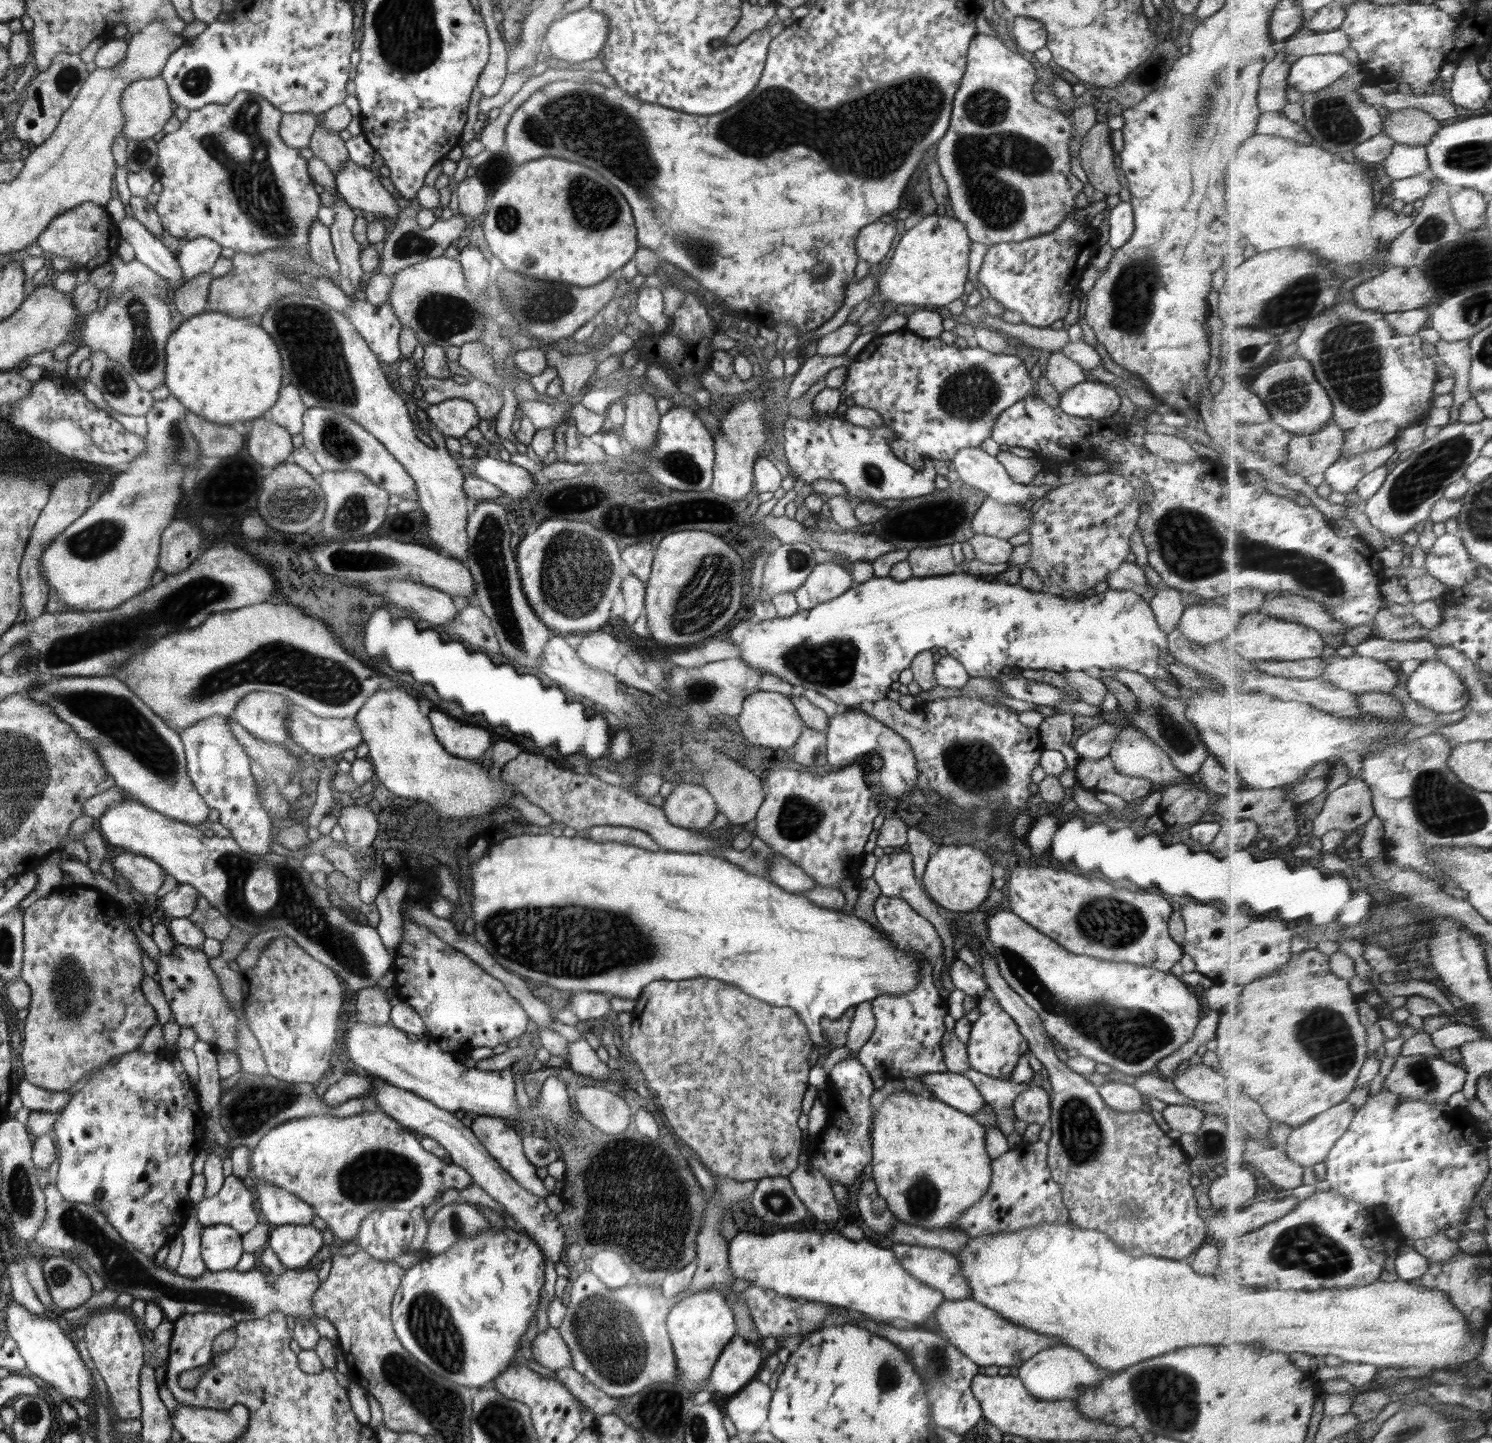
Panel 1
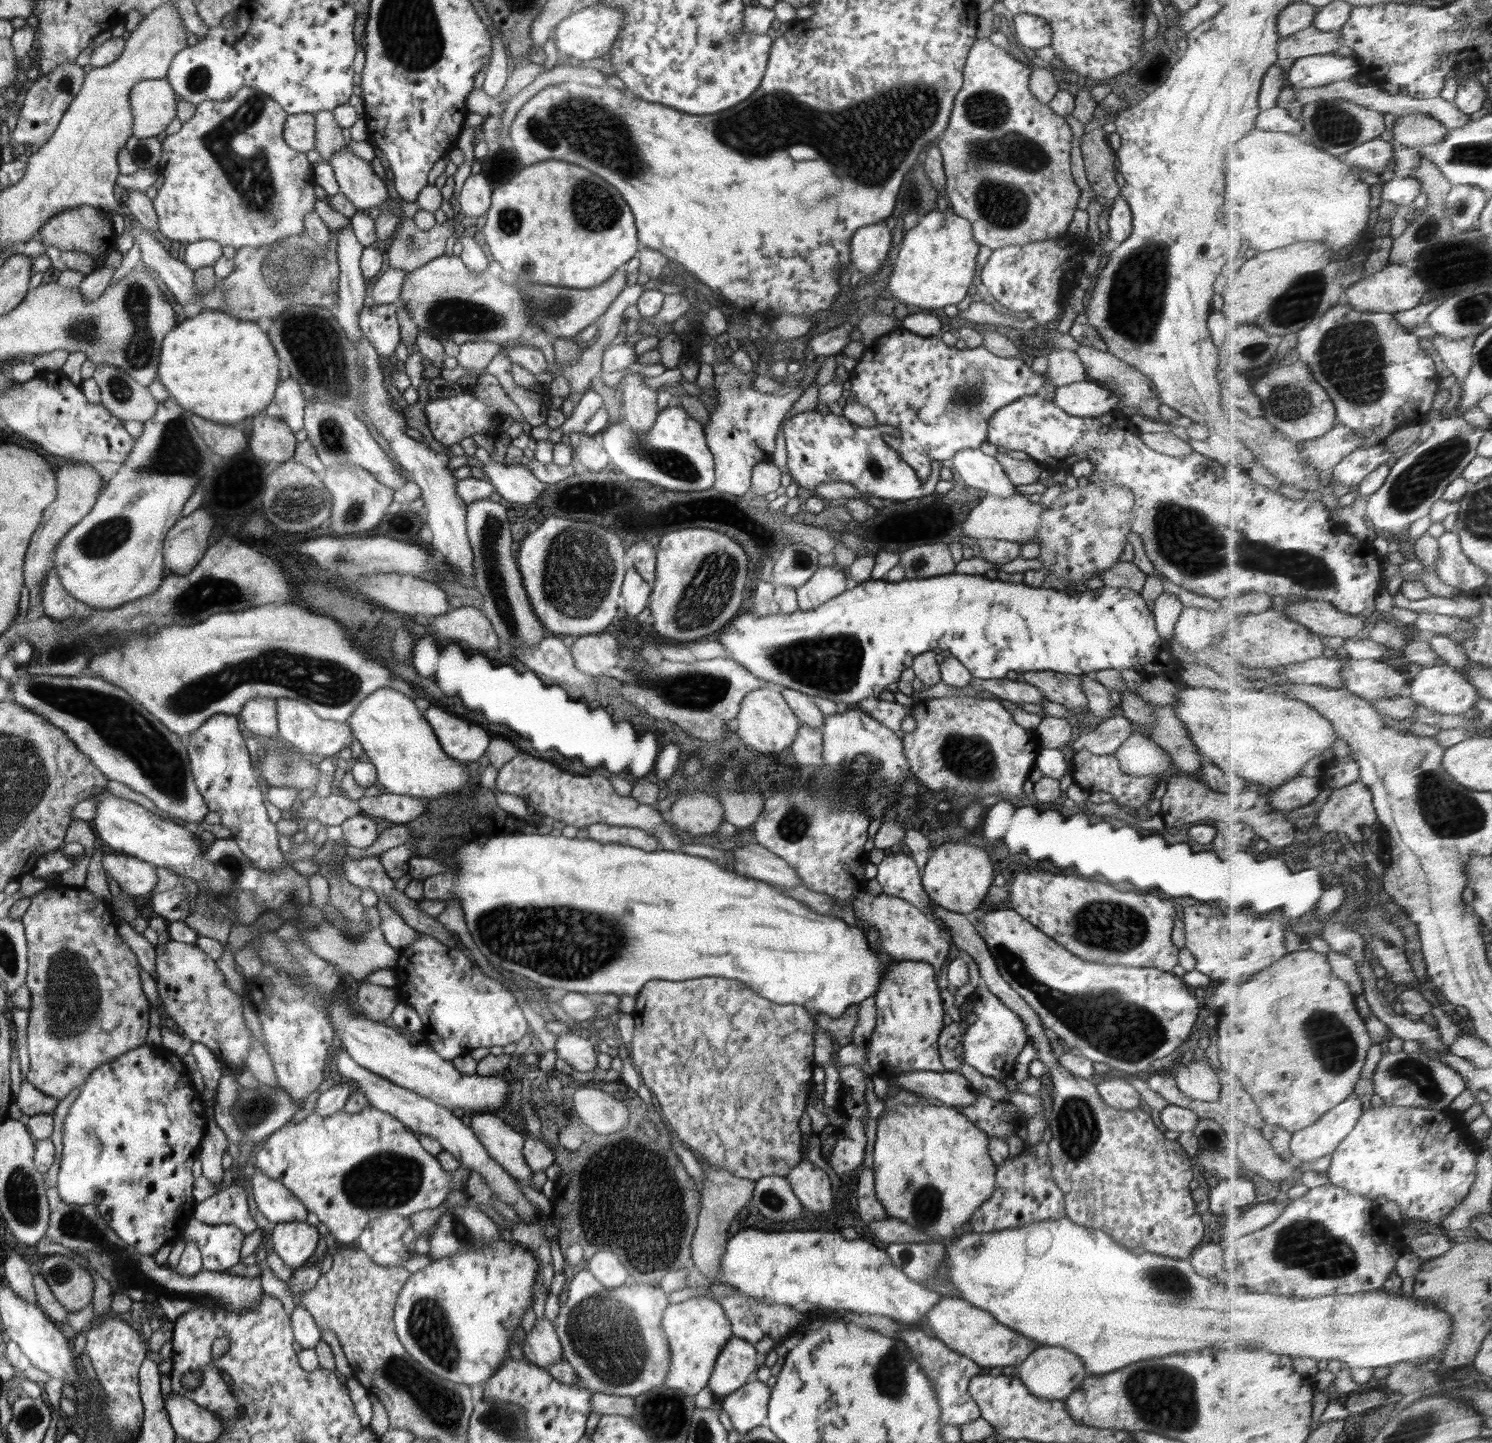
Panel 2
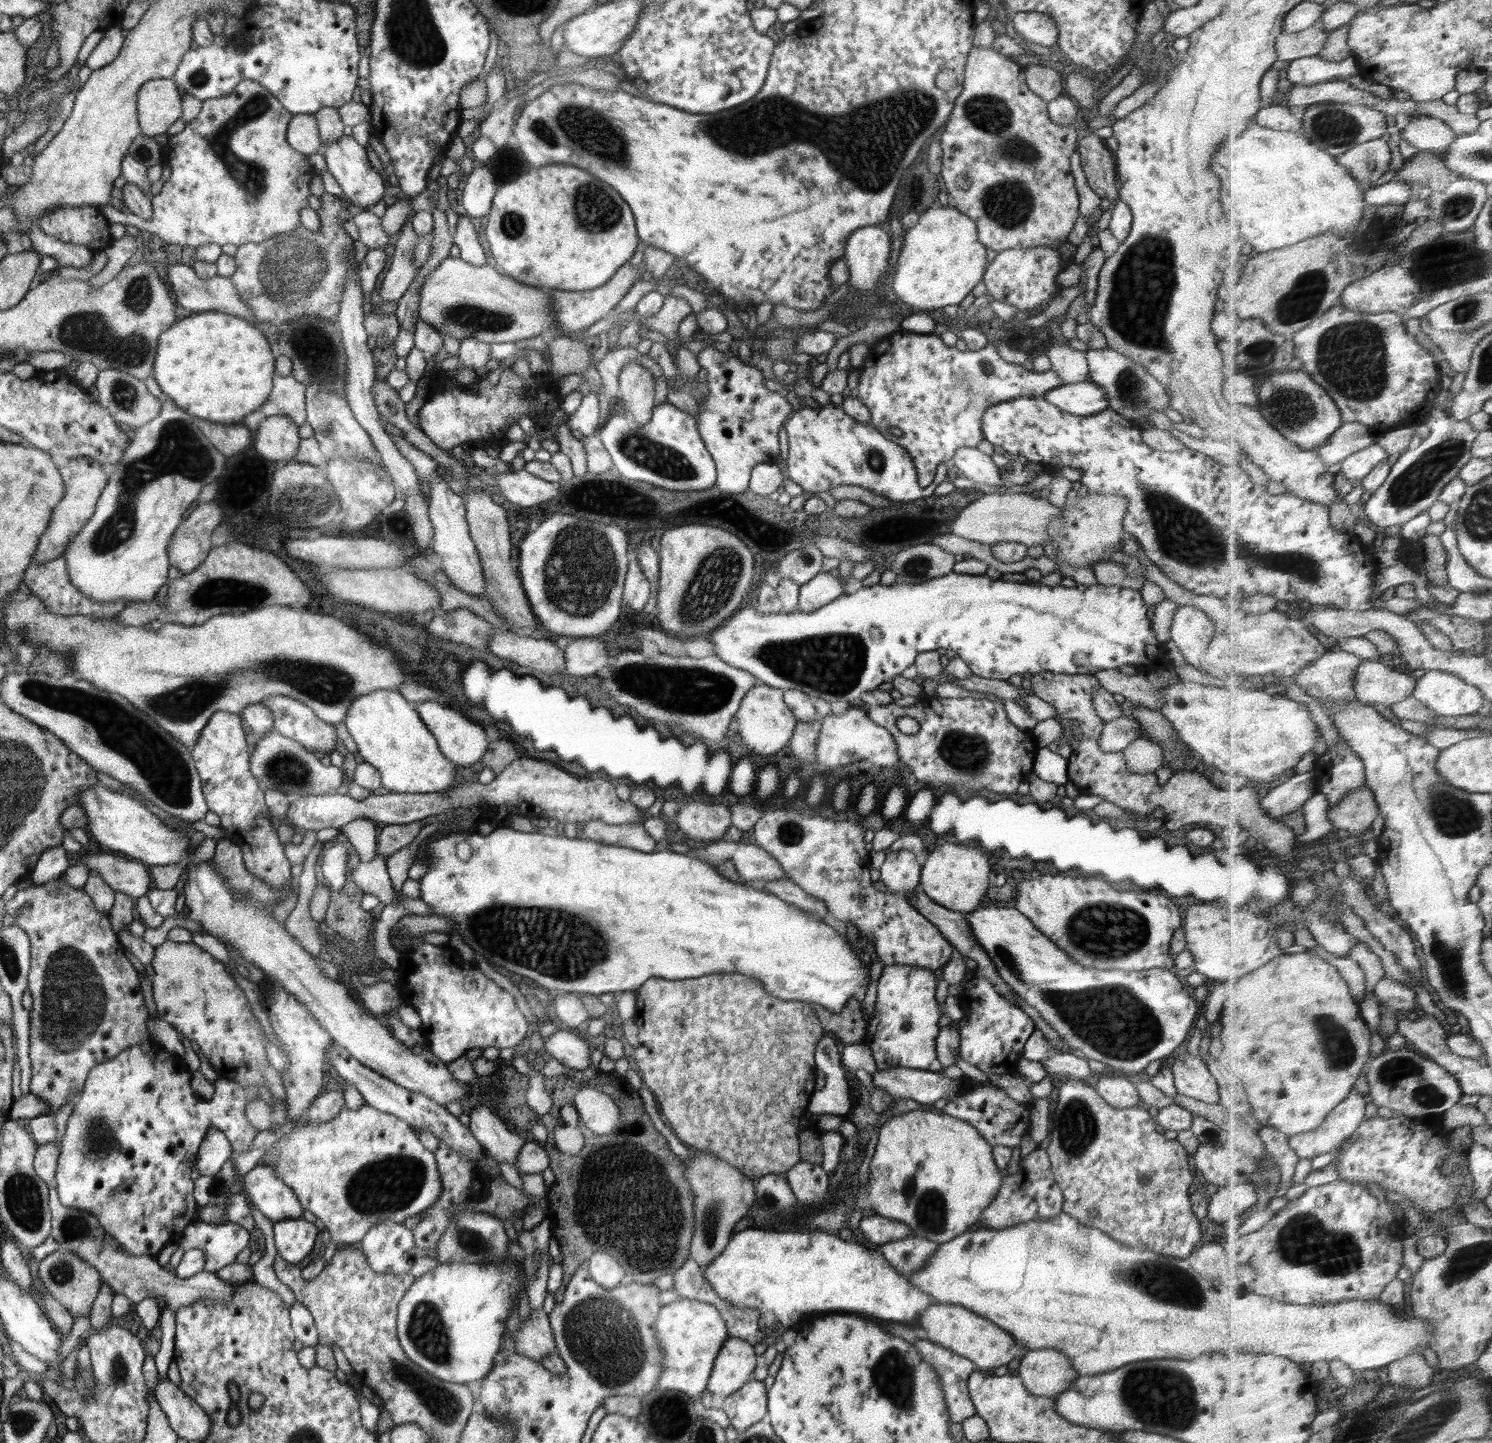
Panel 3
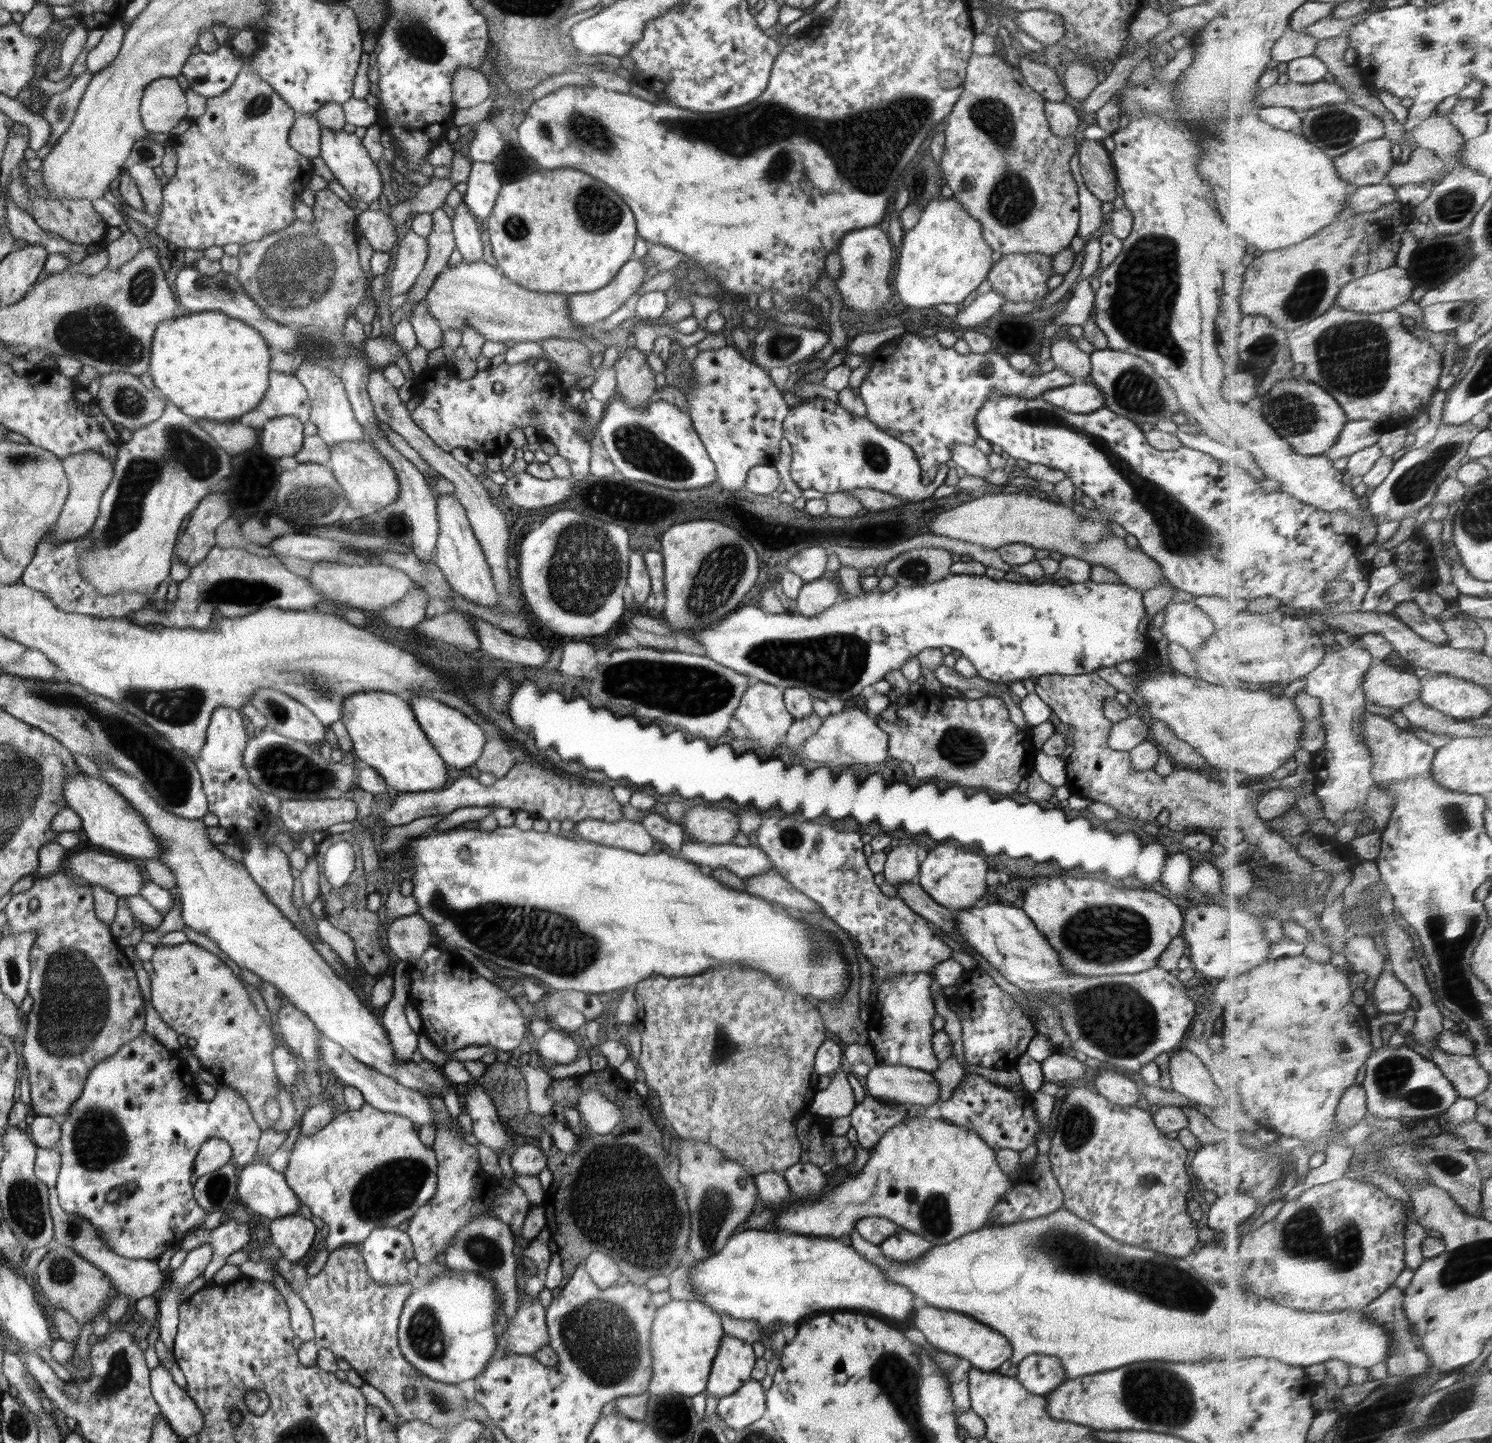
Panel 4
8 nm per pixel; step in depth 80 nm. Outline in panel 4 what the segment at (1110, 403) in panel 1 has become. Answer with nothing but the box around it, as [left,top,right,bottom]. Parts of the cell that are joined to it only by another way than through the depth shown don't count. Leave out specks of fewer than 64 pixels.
[1040,382,1105,414]

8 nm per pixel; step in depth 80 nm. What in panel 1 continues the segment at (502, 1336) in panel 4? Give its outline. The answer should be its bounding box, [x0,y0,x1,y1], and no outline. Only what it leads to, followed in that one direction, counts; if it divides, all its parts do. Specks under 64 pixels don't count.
[532,1328,572,1370]

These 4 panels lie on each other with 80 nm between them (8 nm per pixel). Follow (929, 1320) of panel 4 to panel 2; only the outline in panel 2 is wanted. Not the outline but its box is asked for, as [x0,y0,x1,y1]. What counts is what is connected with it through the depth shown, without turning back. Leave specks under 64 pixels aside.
[926,1297,1040,1370]

